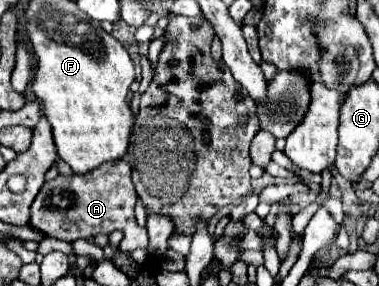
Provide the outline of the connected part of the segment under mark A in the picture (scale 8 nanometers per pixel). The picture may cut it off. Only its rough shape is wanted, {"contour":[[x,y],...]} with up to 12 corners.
{"contour":[[119,160],[43,184],[29,222],[73,242],[121,230],[147,248],[131,168]]}

